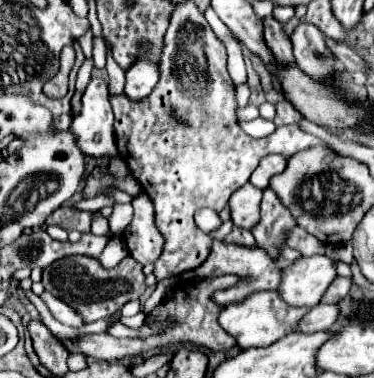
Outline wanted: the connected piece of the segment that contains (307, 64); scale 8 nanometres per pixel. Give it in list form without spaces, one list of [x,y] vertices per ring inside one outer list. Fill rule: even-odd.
[[[299,23],[291,35],[291,43],[299,69],[303,69],[317,81],[327,81],[333,75],[337,63],[331,57],[321,31],[315,25]]]

